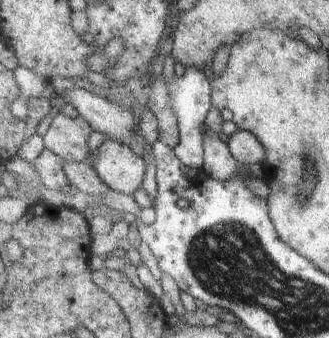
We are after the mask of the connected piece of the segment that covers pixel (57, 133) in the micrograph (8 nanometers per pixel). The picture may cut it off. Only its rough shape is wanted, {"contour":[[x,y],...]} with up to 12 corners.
{"contour":[[54,112],[47,148],[69,163],[86,162],[94,127]]}

